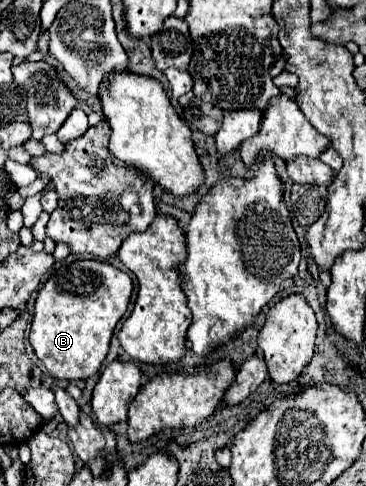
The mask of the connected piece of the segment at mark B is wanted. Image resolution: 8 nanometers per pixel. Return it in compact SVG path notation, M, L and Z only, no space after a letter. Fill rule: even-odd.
M84 259L56 267L56 271L38 291L30 329L30 345L46 371L54 379L66 381L96 375L104 357L108 355L112 331L128 309L130 295L130 275L108 263Z

